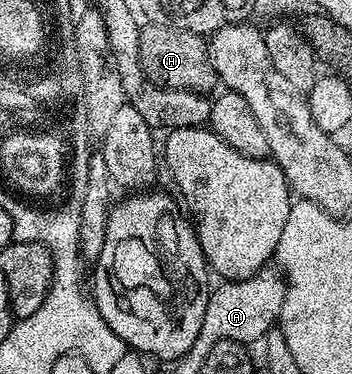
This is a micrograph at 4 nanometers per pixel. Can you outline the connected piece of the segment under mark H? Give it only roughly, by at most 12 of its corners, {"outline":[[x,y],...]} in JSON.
{"outline":[[156,22],[139,32],[154,86],[210,95],[217,86],[204,35]]}

